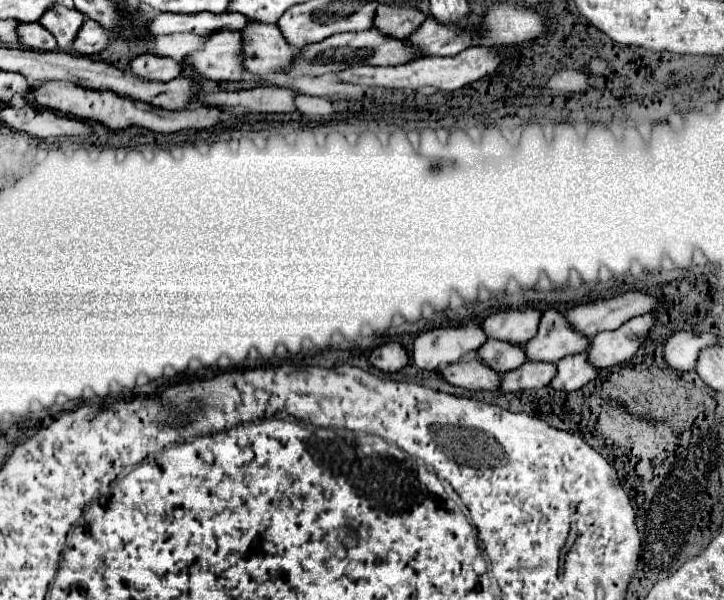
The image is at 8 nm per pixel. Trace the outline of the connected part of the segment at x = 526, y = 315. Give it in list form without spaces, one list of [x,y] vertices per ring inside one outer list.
[[[526,309],[524,313],[500,311],[490,315],[482,323],[482,329],[488,339],[498,339],[498,341],[506,341],[522,347],[536,335],[540,317],[542,313],[536,309]]]

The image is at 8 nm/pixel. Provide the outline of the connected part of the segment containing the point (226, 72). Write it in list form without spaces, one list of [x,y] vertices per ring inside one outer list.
[[[238,31],[212,33],[204,47],[192,51],[182,59],[182,65],[192,67],[198,77],[212,81],[240,81],[242,79],[242,37]]]

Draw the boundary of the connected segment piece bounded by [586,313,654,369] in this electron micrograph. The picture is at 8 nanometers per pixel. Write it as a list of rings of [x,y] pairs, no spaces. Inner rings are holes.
[[[644,313],[632,317],[614,331],[604,331],[594,335],[586,349],[588,363],[594,365],[596,369],[604,369],[634,357],[640,343],[646,339],[646,331],[652,325],[654,325],[654,315]]]

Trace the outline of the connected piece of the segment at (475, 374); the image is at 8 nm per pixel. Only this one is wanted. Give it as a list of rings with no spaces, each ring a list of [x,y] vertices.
[[[476,359],[468,363],[452,363],[444,367],[442,379],[454,387],[468,389],[468,391],[482,391],[482,389],[498,389],[498,373],[490,371],[490,367],[482,367],[482,363],[476,363]]]

